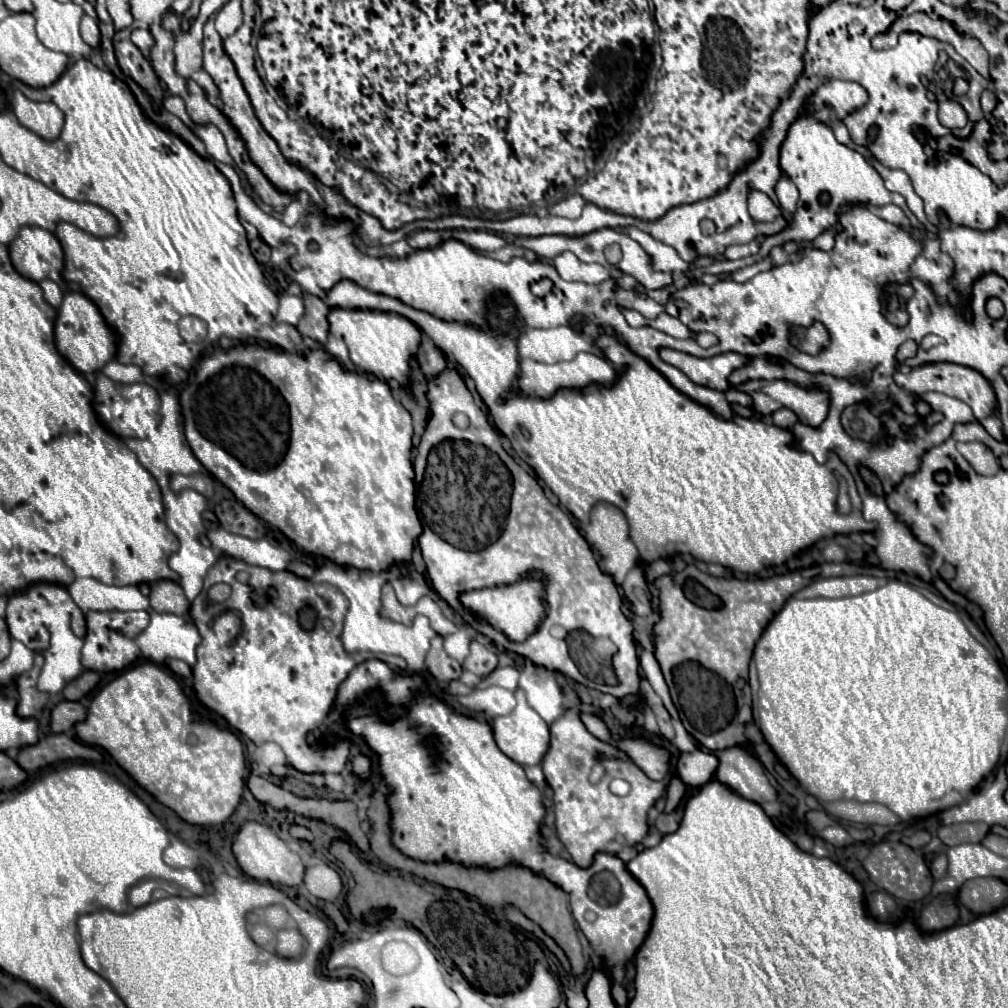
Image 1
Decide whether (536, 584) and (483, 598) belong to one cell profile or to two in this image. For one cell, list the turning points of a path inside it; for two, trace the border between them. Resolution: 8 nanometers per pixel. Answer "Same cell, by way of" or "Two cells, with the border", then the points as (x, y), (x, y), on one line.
Same cell, by way of (497, 605)

